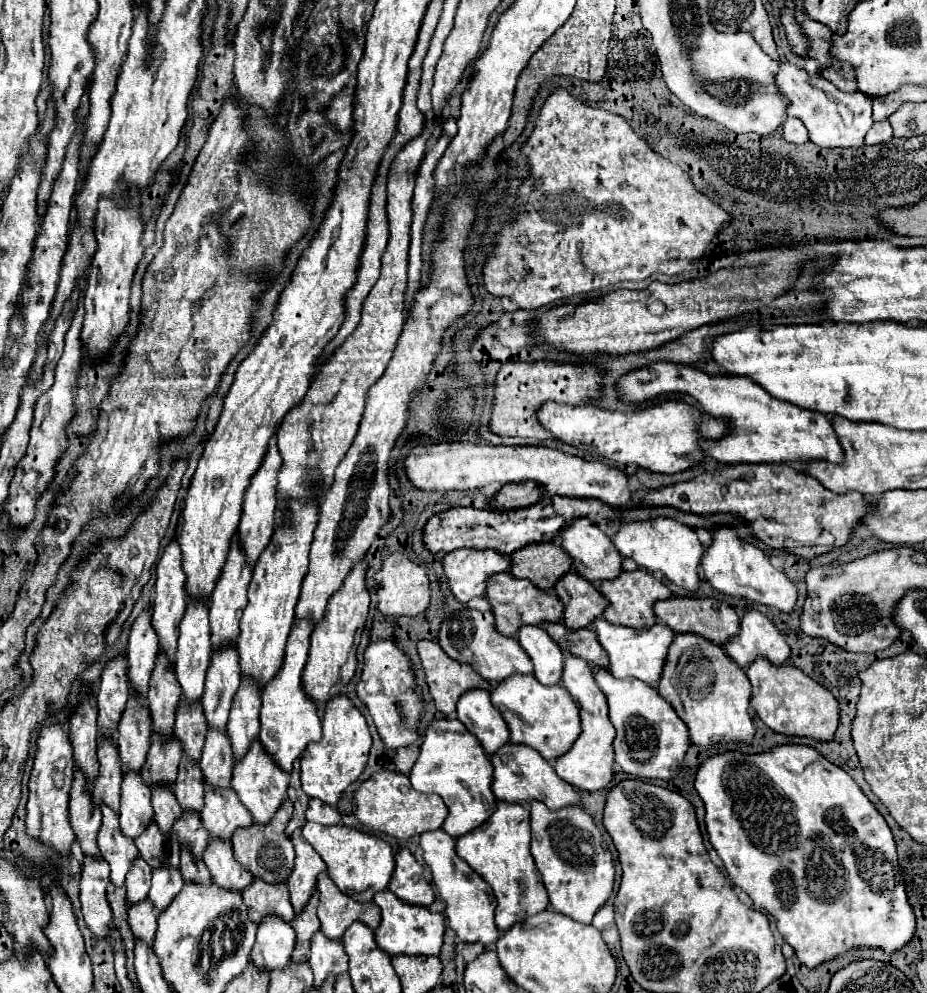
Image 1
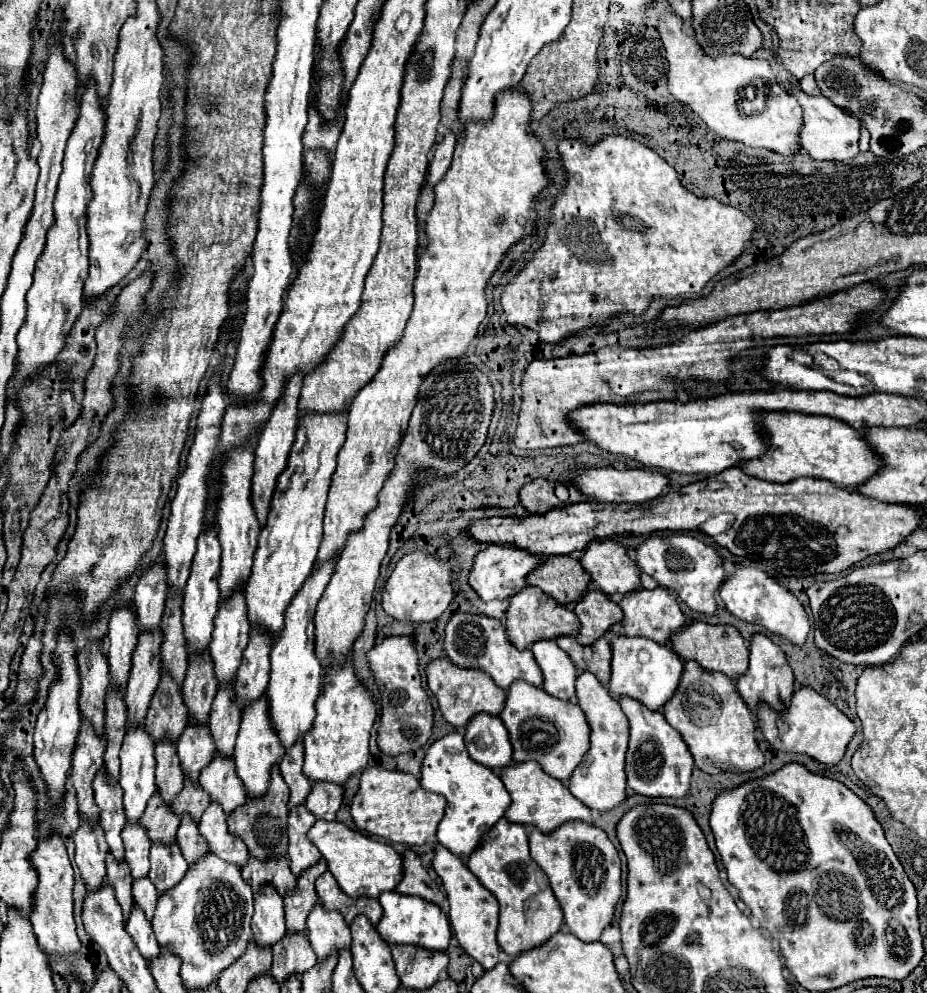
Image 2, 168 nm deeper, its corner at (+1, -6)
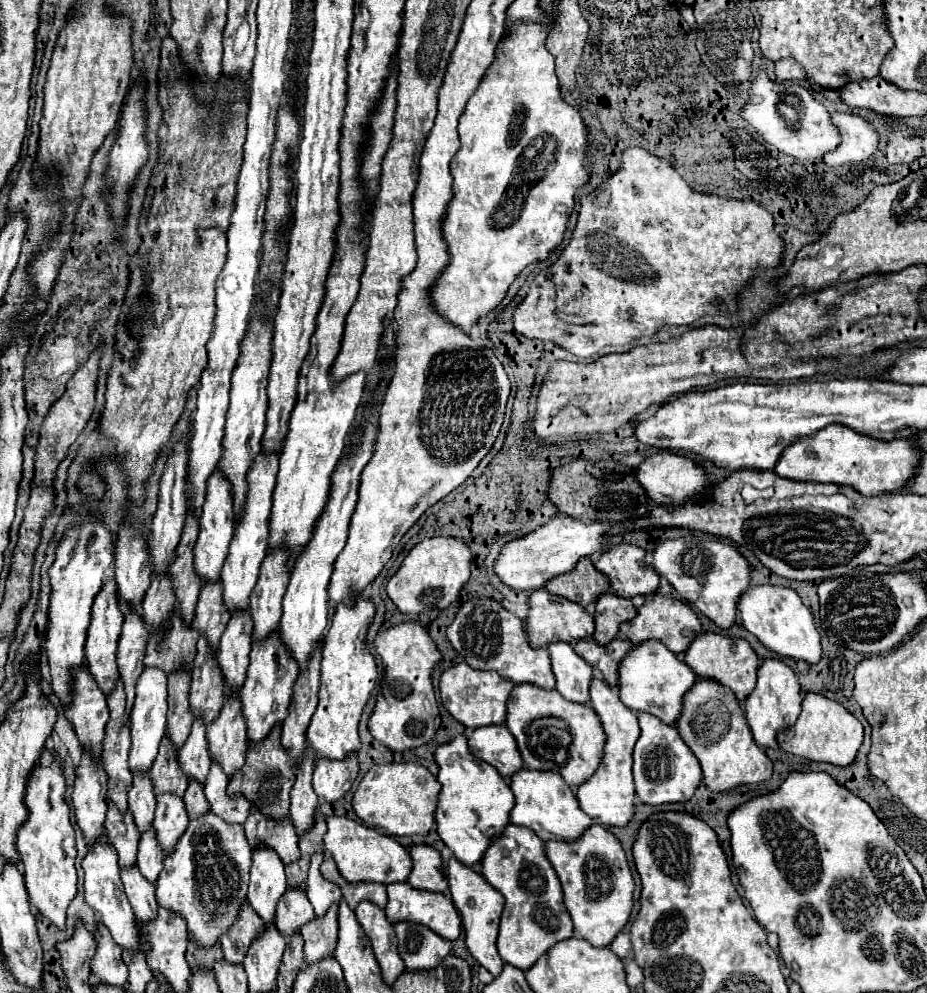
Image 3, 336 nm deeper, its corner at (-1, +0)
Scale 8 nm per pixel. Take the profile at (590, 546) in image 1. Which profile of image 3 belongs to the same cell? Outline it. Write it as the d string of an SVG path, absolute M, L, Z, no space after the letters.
M619 544L605 550L595 562L595 568L609 576L611 588L621 598L655 594L659 588L659 574L647 560L647 552L639 546Z

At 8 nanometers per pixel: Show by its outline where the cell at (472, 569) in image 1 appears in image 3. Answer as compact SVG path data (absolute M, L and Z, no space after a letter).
M561 514L547 522L545 526L505 544L495 562L495 572L513 590L543 588L547 580L571 572L579 558L603 552L603 542L609 538L609 530L611 524L607 522L585 522Z

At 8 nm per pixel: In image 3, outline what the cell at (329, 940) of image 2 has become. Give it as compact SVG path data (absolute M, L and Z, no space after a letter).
M317 850L311 856L311 866L309 866L309 876L307 876L307 896L315 908L317 916L323 916L325 910L341 900L341 890L337 884L325 880L319 872L319 866L325 858L325 850Z

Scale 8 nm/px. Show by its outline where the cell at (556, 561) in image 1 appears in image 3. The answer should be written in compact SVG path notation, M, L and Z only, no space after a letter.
M581 558L573 572L549 580L545 588L555 596L563 596L587 608L589 604L595 604L601 594L609 592L611 584L609 578L601 574L589 558Z

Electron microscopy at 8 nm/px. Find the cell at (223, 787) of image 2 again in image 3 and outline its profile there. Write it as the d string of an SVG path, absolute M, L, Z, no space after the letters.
M239 694L225 700L221 714L213 726L207 726L207 740L211 758L219 762L227 776L245 764L247 750L247 734L245 734L245 718L241 718L241 700Z

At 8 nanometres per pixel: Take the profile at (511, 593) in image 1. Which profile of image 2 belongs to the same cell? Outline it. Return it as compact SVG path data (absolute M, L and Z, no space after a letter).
M527 586L519 594L509 598L509 606L505 612L505 634L515 648L525 650L525 648L531 648L531 644L537 640L551 640L557 636L575 636L575 632L579 632L579 620L575 612L555 602L539 588Z

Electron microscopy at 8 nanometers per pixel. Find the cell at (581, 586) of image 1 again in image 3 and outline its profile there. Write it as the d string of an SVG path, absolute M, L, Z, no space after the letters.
M611 592L603 594L595 606L593 640L597 640L599 644L609 644L617 636L619 626L623 622L633 620L635 614L637 614L637 608L633 606L631 600L619 598L617 594L611 594Z

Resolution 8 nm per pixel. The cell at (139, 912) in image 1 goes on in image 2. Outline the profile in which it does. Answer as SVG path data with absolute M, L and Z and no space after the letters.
M141 878L141 880L133 882L133 902L143 910L147 920L151 920L151 916L155 914L157 898L159 898L159 894L149 878Z

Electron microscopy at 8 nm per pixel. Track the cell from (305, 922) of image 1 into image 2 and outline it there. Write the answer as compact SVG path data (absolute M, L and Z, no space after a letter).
M321 860L315 866L311 866L309 870L305 870L293 892L289 892L285 896L285 920L287 920L287 934L295 934L295 932L303 932L305 930L305 920L311 912L311 908L315 906L317 900L317 892L315 892L315 880L319 874L323 874L327 870L327 862Z

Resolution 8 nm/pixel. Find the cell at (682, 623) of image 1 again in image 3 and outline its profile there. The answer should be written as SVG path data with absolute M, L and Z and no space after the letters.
M713 632L699 634L691 642L689 650L685 652L685 664L699 678L717 680L719 684L731 688L739 702L743 702L753 692L755 682L757 682L759 660L757 660L757 654L753 652L753 648L749 646L749 642L745 642L745 640L737 640L737 638L729 638L729 636L721 636L721 634L713 634Z

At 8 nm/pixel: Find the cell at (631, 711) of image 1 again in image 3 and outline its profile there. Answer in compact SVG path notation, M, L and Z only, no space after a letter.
M645 712L639 714L639 726L641 736L633 752L633 774L639 800L651 806L687 802L701 784L701 768L697 758L693 758L693 752L685 746L685 742L681 742L675 726L667 726L659 718Z

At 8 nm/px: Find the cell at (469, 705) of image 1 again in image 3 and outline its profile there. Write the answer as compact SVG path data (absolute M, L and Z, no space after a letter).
M505 724L475 728L467 732L467 740L469 752L475 758L495 766L503 778L511 778L511 774L515 774L525 766L517 750L515 738L511 736Z

